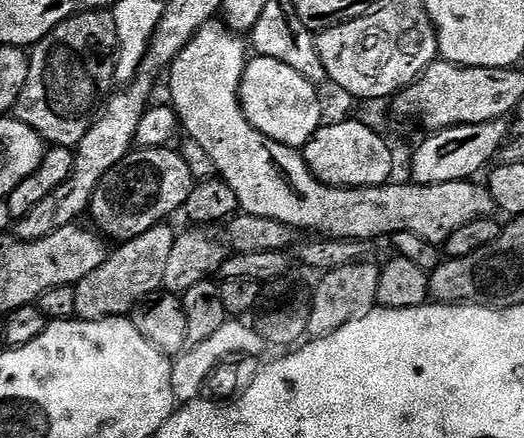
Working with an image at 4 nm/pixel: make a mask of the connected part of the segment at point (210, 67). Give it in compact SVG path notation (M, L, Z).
M212 20L204 24L189 44L175 57L169 67L171 74L170 105L175 107L179 125L186 137L196 142L205 150L206 155L216 165L216 175L227 182L236 193L242 213L253 216L265 216L269 220L279 220L281 224L292 226L297 232L312 230L312 235L324 238L357 238L360 240L380 240L394 236L397 232L413 232L421 240L429 240L435 246L442 247L461 224L469 224L478 218L485 218L496 213L497 207L486 185L475 180L429 184L428 186L326 186L316 178L307 167L307 161L298 149L291 149L283 143L277 143L251 126L246 119L239 101L239 89L242 86L243 73L249 61L249 50L243 42L224 23Z

